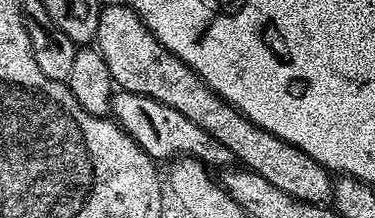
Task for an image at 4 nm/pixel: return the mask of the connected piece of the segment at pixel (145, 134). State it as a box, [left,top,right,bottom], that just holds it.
[112,91,234,168]

